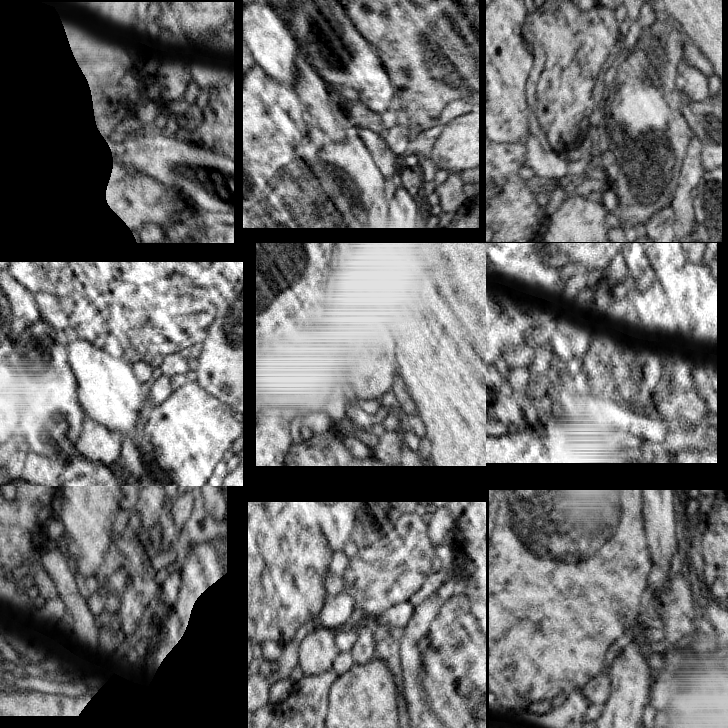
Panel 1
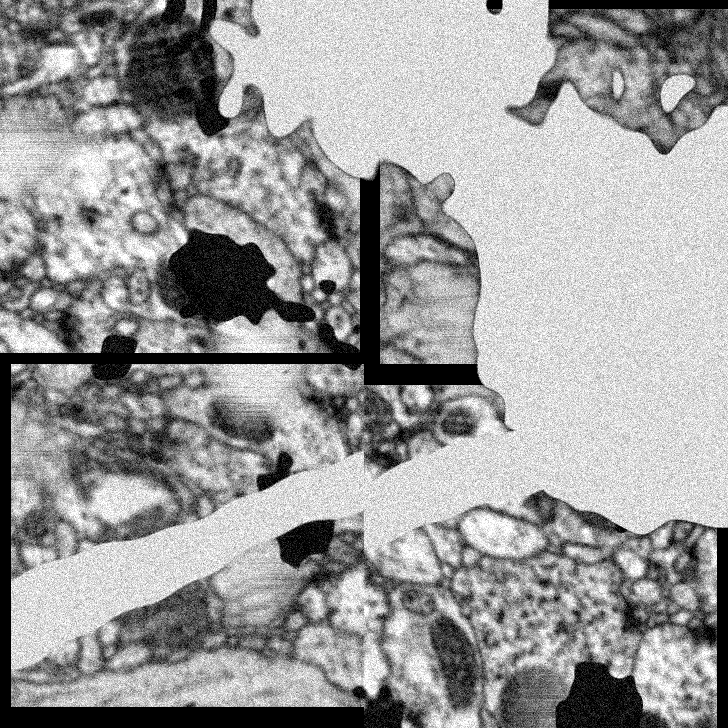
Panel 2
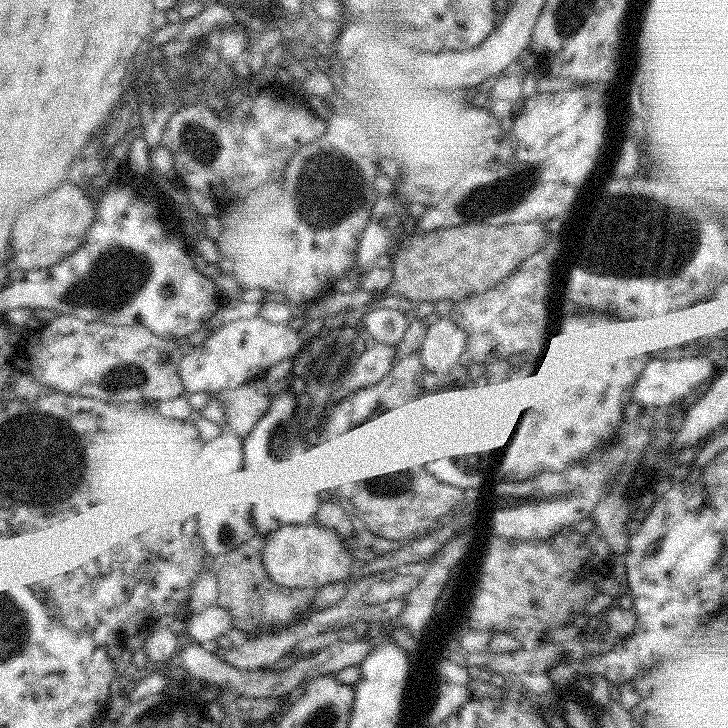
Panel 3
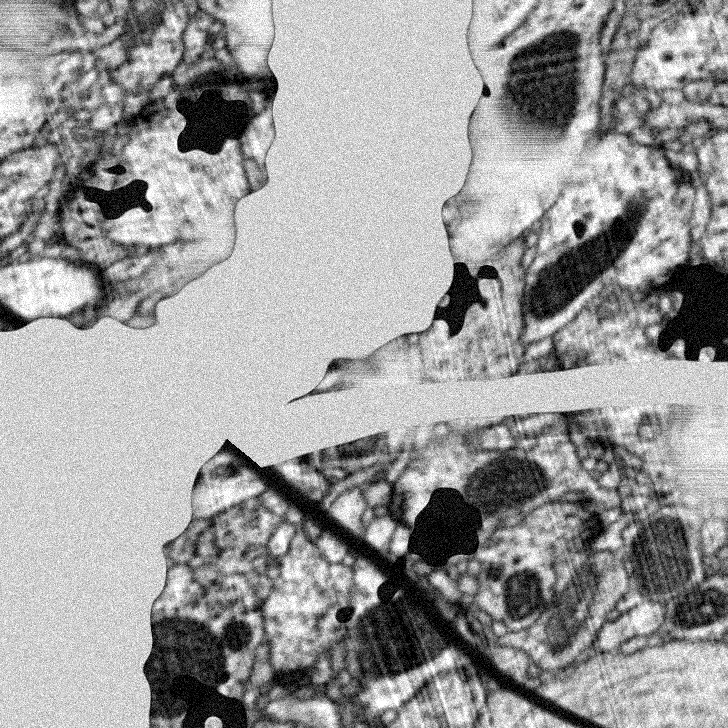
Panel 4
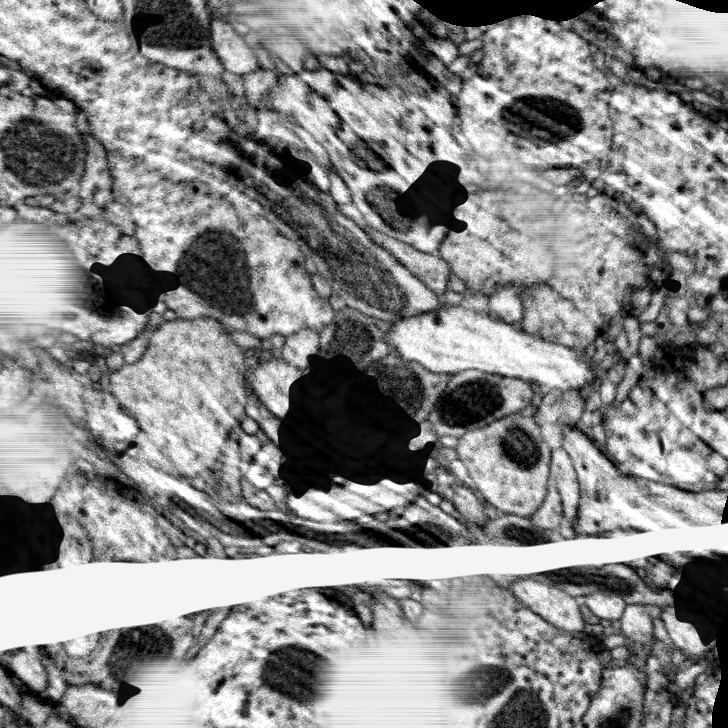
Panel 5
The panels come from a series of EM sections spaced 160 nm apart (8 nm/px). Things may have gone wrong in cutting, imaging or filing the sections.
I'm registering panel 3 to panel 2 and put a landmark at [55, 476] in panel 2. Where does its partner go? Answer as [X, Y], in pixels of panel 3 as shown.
[261, 4]

